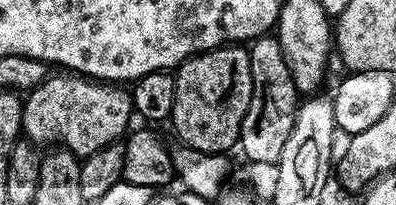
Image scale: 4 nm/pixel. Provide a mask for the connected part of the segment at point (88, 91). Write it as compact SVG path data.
M76 73L49 74L45 82L27 92L23 100L21 113L23 134L37 145L52 143L48 145L59 145L61 148L73 151L77 157L90 156L108 143L117 142L129 130L128 122L134 119L132 96L125 88L123 91L120 87L123 86L109 85L104 81L93 81L91 78L81 77Z

